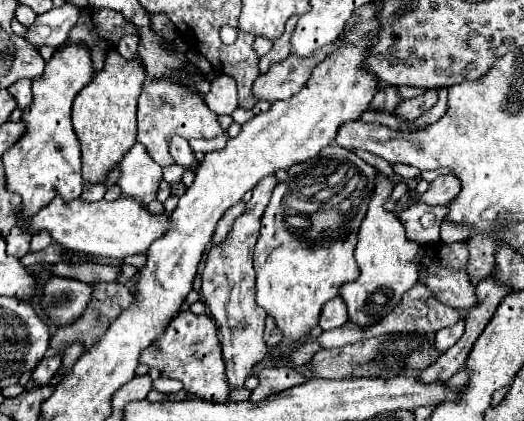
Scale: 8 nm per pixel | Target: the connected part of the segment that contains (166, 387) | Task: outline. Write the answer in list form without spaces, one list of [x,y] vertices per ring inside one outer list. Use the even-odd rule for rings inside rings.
[[[161,377],[161,379],[153,381],[153,389],[161,391],[161,393],[177,393],[177,391],[181,391],[181,389],[183,389],[183,385],[181,385],[181,381]]]

